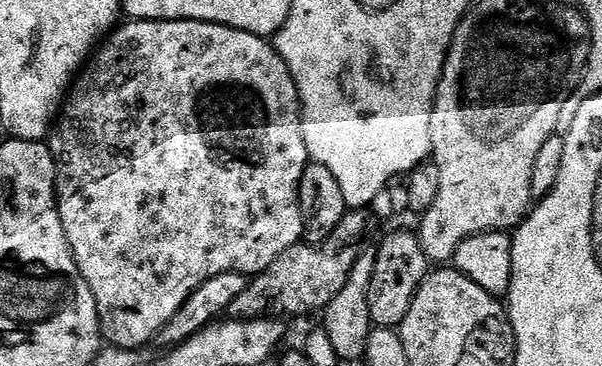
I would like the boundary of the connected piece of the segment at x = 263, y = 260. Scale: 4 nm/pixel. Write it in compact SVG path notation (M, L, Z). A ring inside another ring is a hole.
M130 20L127 23L127 26L119 25L97 47L96 53L79 73L70 87L60 117L48 135L48 145L56 171L56 209L76 264L88 288L92 288L92 296L98 305L98 320L102 323L103 339L111 346L136 350L150 344L146 342L153 343L172 316L180 312L188 296L212 280L212 276L228 272L257 276L269 270L270 265L288 248L303 241L298 189L312 159L306 143L307 131L302 131L304 109L298 99L298 89L284 60L267 39L209 22ZM221 35L238 38L238 58L210 58L210 49Z

